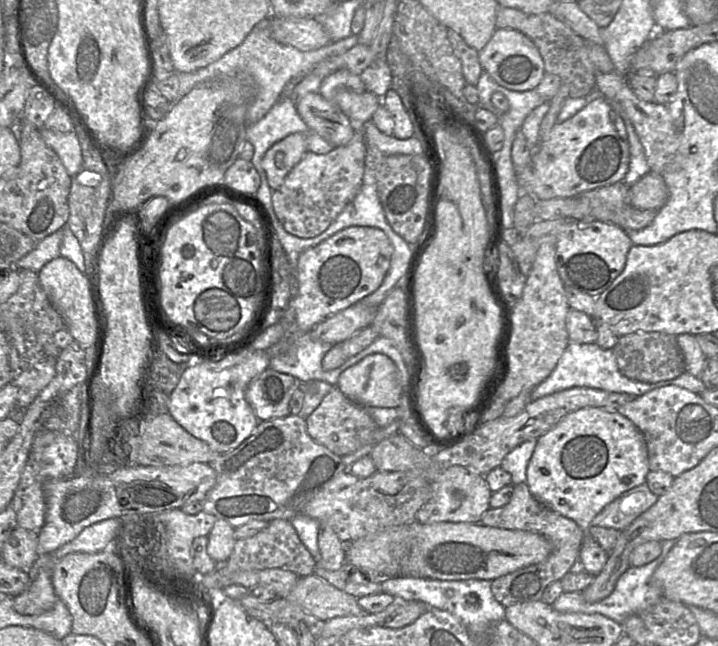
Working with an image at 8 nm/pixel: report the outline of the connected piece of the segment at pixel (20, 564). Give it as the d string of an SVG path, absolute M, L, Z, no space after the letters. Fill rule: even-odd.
M17 526L4 543L2 560L28 573L39 557L38 537L38 532Z

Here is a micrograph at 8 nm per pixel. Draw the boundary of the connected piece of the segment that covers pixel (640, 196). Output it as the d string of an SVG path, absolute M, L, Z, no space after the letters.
M649 171L630 185L629 204L638 210L659 210L668 194L663 175Z

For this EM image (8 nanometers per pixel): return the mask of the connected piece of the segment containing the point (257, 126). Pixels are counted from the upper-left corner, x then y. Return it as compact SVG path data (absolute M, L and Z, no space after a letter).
M291 97L280 98L262 119L248 125L245 139L254 147L251 163L258 174L266 175L261 162L265 152L273 144L290 134L307 133L308 130Z

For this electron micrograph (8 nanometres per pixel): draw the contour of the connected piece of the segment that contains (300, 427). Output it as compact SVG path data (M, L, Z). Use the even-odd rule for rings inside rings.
M287 415L259 421L252 434L235 449L208 463L216 472L216 484L201 502L203 512L228 522L234 529L250 521L291 520L328 483L346 471L342 457L314 441L306 431L305 418Z

